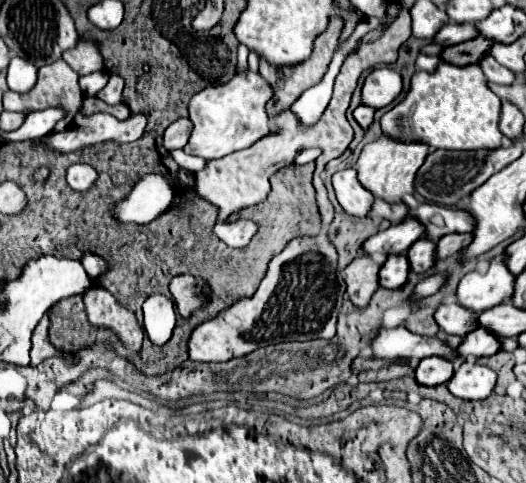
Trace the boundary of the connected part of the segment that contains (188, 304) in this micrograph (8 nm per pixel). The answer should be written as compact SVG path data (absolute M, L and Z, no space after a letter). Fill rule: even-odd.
M190 274L174 277L169 284L169 290L179 314L188 318L204 307L203 285Z

